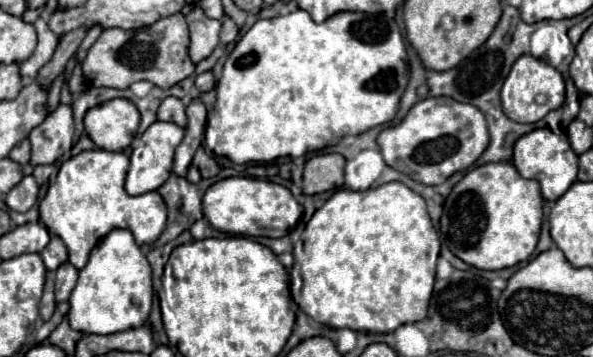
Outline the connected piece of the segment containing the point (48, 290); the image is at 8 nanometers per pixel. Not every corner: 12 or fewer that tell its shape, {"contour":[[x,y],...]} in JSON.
{"contour":[[53,277],[47,283],[41,297],[41,319],[49,321],[55,311]]}

